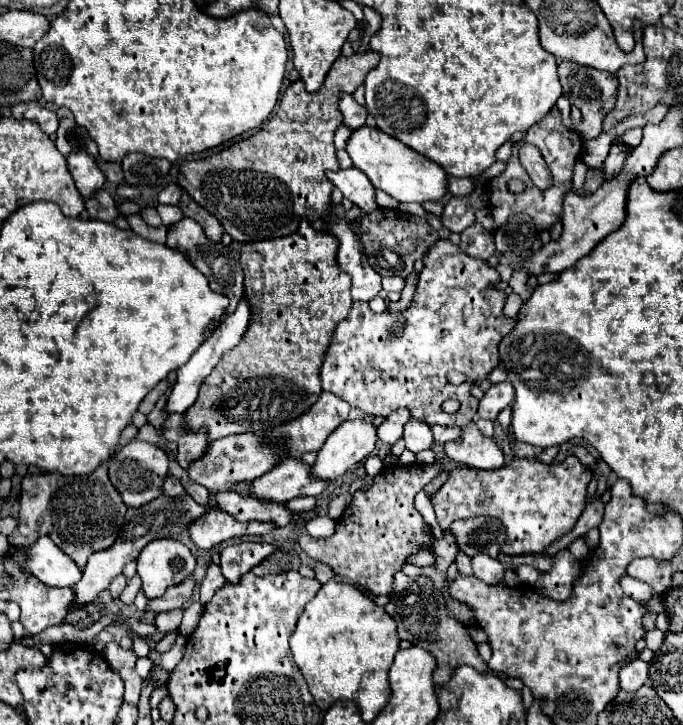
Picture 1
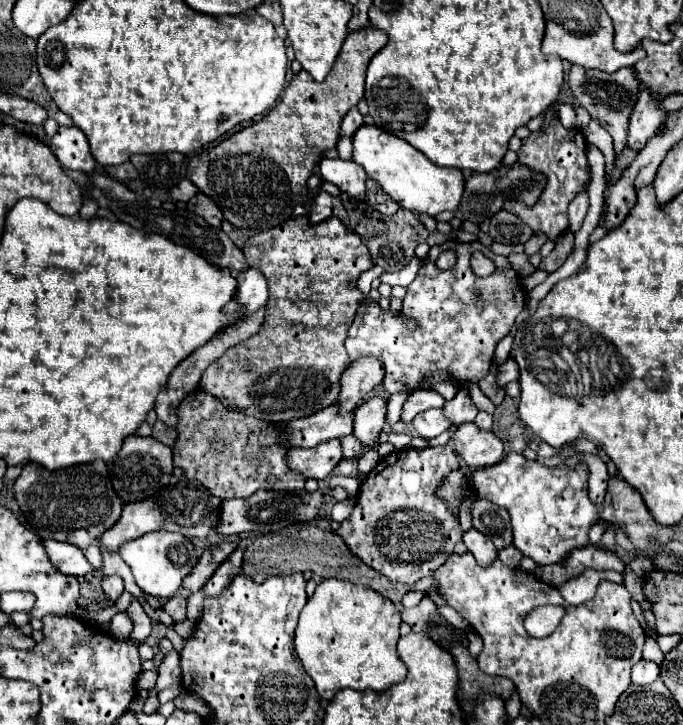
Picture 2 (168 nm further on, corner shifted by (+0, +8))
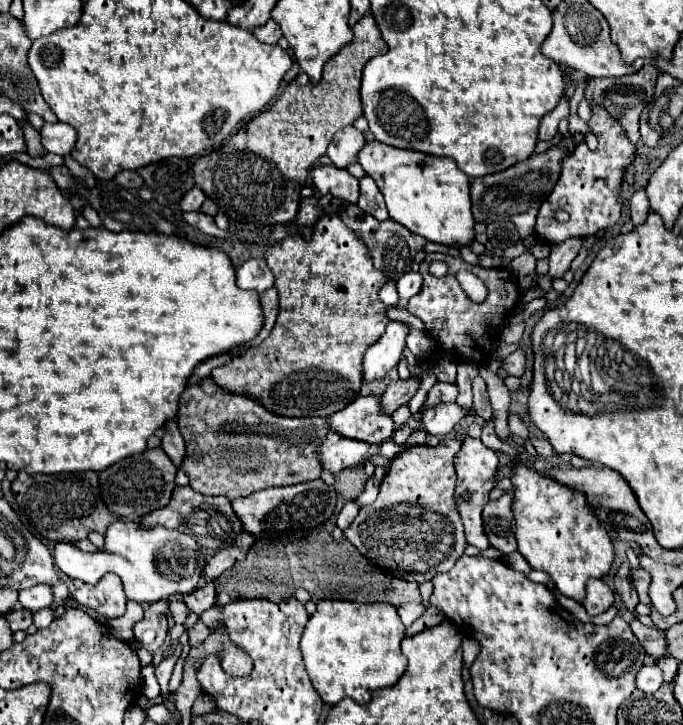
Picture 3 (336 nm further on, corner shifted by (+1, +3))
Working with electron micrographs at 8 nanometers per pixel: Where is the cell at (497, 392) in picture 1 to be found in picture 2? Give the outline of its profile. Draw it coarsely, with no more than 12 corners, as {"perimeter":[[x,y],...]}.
{"perimeter":[[512,356],[498,368],[498,384],[518,380],[520,370]]}

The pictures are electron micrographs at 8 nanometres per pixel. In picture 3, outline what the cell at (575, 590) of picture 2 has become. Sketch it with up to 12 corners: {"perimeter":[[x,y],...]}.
{"perimeter":[[597,577],[587,581],[583,607],[599,615],[613,605],[611,587]]}

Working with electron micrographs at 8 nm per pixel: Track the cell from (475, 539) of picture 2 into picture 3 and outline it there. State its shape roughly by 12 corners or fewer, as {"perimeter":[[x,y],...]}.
{"perimeter":[[465,437],[455,457],[455,499],[469,545],[489,541],[481,509],[497,479],[497,453]]}

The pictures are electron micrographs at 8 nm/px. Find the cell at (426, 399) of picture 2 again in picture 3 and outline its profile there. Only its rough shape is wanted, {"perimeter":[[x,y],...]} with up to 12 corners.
{"perimeter":[[435,383],[427,393],[421,411],[437,403],[451,403],[457,397],[457,385]]}

